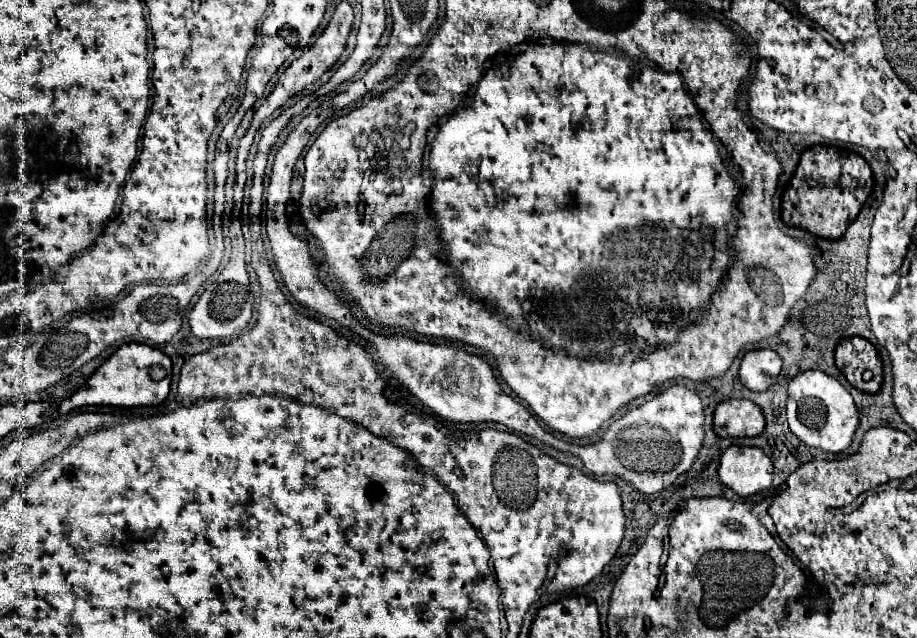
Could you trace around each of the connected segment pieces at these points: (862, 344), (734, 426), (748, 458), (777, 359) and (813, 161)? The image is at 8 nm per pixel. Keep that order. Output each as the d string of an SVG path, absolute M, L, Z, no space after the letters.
M843 338L835 350L835 364L851 386L867 394L881 390L883 362L877 348L865 338Z
M729 400L715 408L713 430L721 438L759 436L765 430L765 416L751 400Z
M729 446L719 464L721 482L739 496L751 496L771 486L773 462L759 448Z
M753 350L753 352L747 352L743 358L739 368L739 378L749 390L763 392L777 382L781 366L783 366L783 360L777 352Z
M817 144L801 154L799 166L783 194L781 218L791 224L809 230L821 238L839 238L847 226L857 218L861 206L873 192L873 172L863 156L849 152L841 154L835 146Z

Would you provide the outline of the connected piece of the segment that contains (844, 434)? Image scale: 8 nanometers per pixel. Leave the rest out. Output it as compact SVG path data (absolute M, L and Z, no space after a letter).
M807 370L797 374L789 382L787 422L791 432L803 444L837 454L851 446L853 436L859 428L859 412L853 402L853 396L835 378L819 370Z

